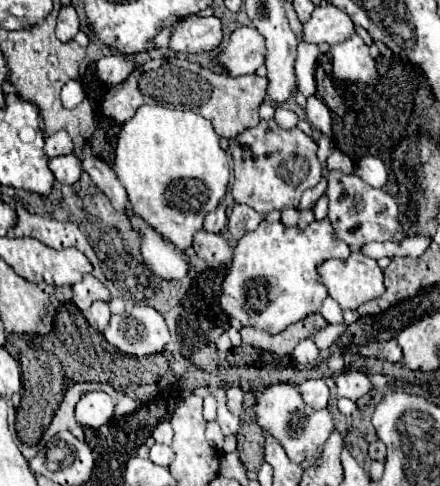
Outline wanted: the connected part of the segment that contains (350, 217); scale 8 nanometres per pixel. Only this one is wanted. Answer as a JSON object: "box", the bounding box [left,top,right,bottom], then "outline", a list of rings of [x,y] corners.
{"box":[328,171,400,249],"outline":[[[330,171],[328,175],[328,219],[338,235],[352,249],[370,241],[388,241],[400,227],[398,205],[392,195],[382,189],[370,187],[358,175],[346,175],[340,171]]]}

